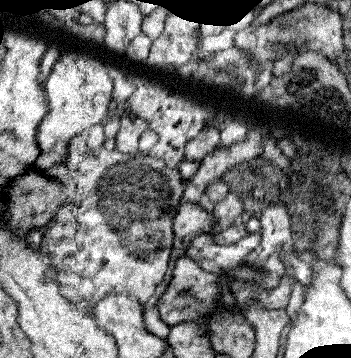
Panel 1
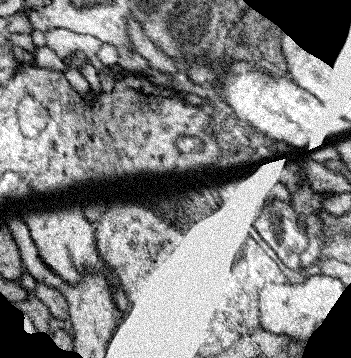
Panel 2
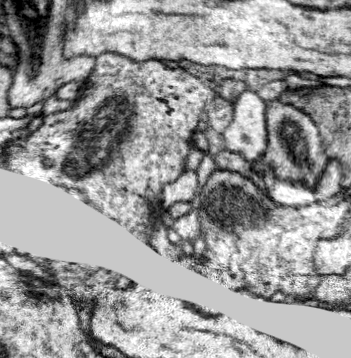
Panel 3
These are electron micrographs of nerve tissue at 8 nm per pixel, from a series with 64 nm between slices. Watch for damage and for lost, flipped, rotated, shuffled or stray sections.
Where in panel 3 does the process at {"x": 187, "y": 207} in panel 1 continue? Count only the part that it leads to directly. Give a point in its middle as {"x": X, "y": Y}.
{"x": 248, "y": 134}

